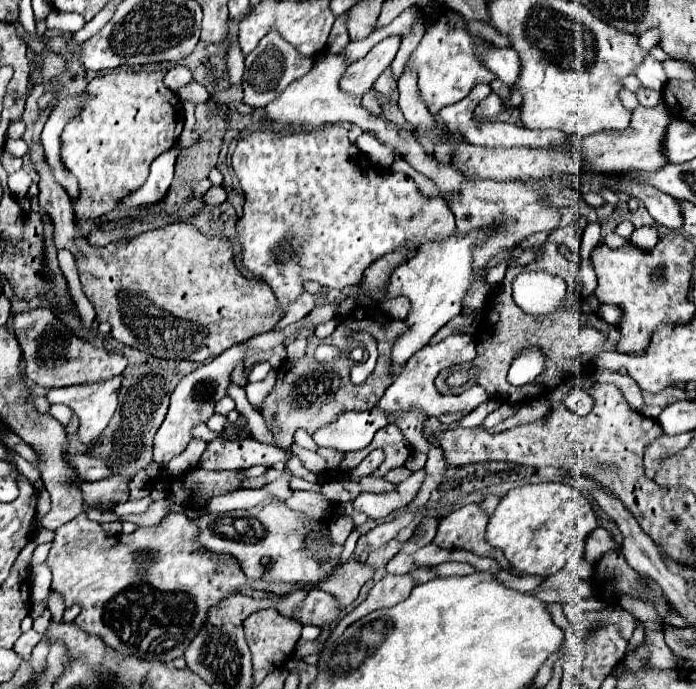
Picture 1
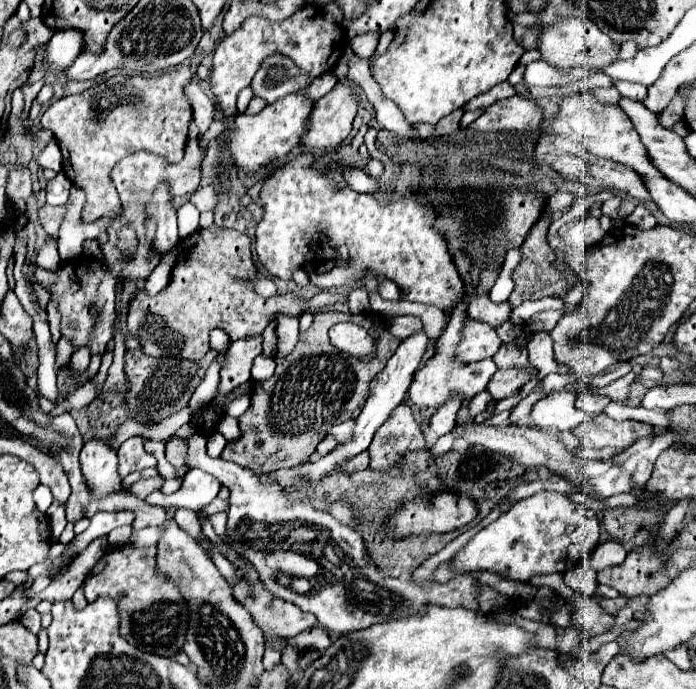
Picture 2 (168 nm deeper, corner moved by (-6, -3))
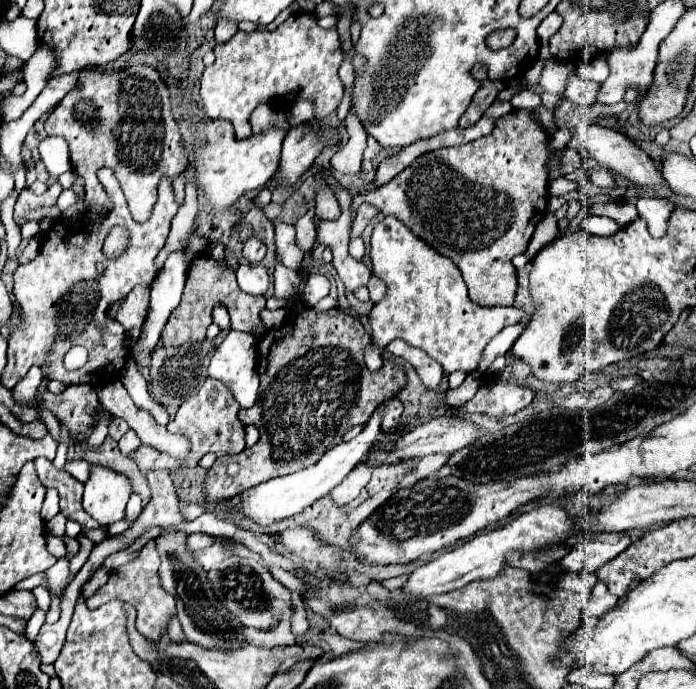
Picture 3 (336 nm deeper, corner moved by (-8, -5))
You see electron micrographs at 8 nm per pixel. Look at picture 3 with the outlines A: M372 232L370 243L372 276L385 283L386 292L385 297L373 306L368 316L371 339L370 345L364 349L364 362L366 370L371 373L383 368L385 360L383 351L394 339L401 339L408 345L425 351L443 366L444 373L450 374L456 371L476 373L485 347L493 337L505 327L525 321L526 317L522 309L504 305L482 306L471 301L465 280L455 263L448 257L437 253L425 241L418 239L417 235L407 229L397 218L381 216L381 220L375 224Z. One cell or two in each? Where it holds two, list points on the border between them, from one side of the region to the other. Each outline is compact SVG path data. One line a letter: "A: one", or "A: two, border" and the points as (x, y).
A: one

